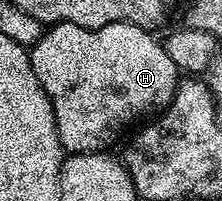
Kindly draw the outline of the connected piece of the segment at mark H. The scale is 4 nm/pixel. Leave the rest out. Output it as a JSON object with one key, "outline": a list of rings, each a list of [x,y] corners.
{"outline":[[[59,23],[44,31],[39,42],[30,47],[29,61],[52,102],[56,130],[66,153],[106,151],[127,126],[158,115],[170,104],[177,92],[181,71],[154,36],[148,29],[133,23],[109,23],[99,28]]]}

